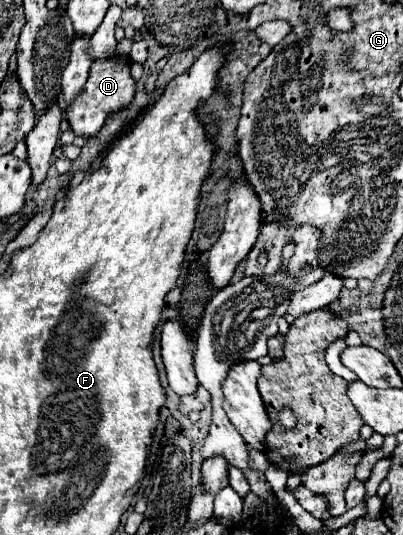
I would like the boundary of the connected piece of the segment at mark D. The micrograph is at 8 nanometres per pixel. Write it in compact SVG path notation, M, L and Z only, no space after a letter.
M112 56L104 62L100 62L100 60L94 62L80 96L66 110L70 128L74 130L74 134L78 134L86 140L94 138L110 116L118 114L120 110L124 110L126 106L132 104L134 92L136 92L136 80L130 76L130 60L128 58Z

